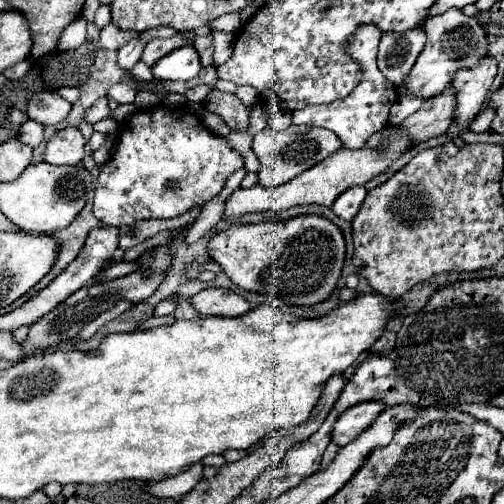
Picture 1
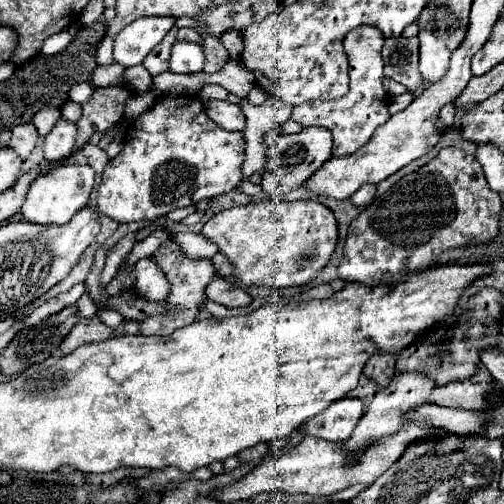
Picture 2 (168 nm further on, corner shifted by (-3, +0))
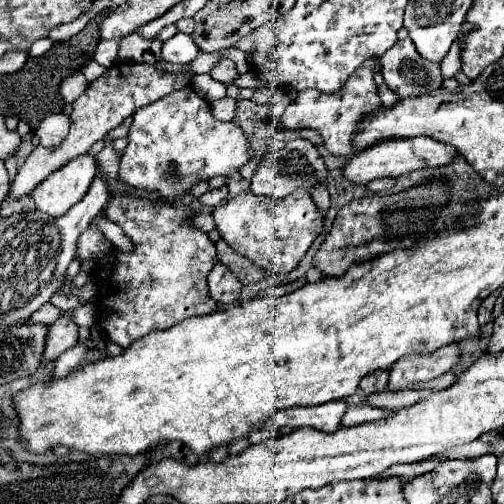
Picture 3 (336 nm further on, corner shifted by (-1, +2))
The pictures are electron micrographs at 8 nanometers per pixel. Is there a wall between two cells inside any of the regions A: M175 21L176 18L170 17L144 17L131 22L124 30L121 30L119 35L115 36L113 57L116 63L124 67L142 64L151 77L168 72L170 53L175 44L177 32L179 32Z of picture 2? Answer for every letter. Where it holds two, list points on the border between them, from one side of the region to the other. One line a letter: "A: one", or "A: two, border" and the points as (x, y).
A: two, border (174, 24), (144, 57), (142, 63)

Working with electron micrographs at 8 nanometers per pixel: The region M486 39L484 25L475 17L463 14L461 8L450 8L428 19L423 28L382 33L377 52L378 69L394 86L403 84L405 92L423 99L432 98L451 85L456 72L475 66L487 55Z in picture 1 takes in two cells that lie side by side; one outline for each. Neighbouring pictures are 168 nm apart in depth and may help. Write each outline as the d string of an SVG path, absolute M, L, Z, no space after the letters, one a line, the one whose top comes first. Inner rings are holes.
M450 8L443 14L431 17L422 29L427 40L412 71L403 82L405 92L409 94L420 95L423 99L441 94L442 90L451 85L456 72L475 66L488 53L489 44L484 25L480 25L475 17L463 14L461 8Z
M424 29L382 33L377 52L377 65L380 72L398 87L412 71L420 51L426 42Z

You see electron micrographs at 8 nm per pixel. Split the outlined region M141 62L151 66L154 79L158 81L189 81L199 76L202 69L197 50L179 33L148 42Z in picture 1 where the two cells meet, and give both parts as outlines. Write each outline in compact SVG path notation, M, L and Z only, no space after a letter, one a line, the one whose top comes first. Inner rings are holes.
M178 35L169 38L151 40L148 45L144 47L144 53L141 56L141 62L146 63L148 66L152 66L162 58L172 52L174 49L181 48L183 46L189 45L190 42L187 41L185 36Z
M192 45L172 50L151 66L158 81L189 81L202 69L197 50Z

